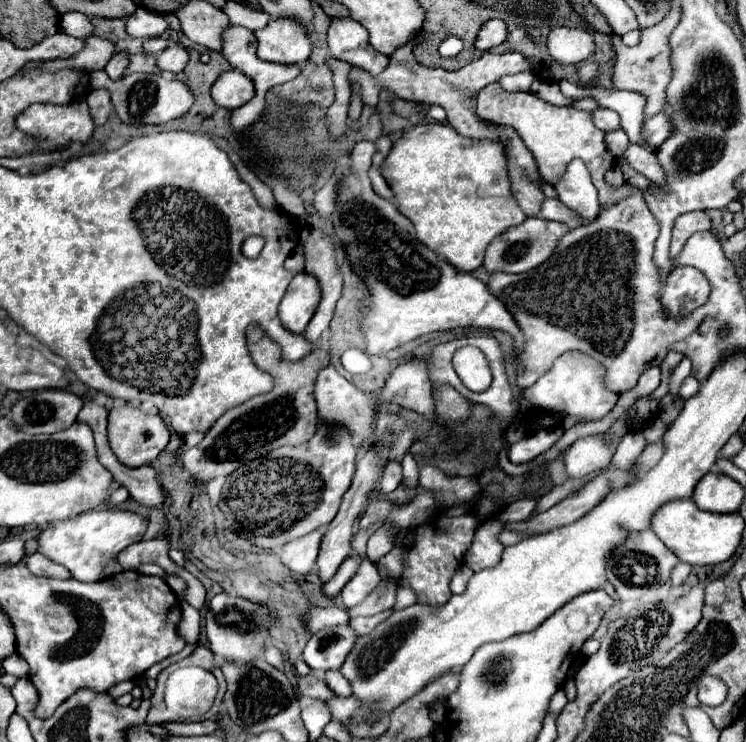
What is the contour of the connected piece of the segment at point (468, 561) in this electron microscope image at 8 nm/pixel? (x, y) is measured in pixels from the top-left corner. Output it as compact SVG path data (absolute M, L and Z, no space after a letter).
M484 521L474 535L472 547L464 555L464 565L472 571L482 571L488 567L496 567L500 563L504 545L500 543L498 535L504 531L502 521Z

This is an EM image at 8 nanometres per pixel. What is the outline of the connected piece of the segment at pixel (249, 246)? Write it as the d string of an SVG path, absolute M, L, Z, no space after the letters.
M248 237L248 239L242 243L242 253L244 253L246 257L258 257L260 251L262 251L262 243L264 243L262 237Z

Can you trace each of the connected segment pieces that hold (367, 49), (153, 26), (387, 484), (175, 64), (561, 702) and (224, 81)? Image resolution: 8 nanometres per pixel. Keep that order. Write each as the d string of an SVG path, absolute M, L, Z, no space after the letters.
M334 19L328 29L328 47L334 59L360 67L372 76L379 75L389 64L389 57L378 53L370 41L368 31L354 19Z
M136 9L126 19L126 33L130 37L140 37L140 39L160 37L166 29L168 29L168 21L164 19L164 15L152 13L148 9Z
M390 459L387 462L381 478L381 491L385 494L392 493L402 479L402 463Z
M174 43L170 47L166 47L160 55L158 55L158 67L162 71L170 71L170 73L182 73L184 67L188 65L190 61L190 55L188 51L180 45L180 43Z
M558 689L558 691L554 693L554 697L552 697L546 713L548 713L548 715L558 715L558 713L564 709L566 703L568 703L568 701L566 701L566 695L564 695L564 689Z
M224 71L210 89L212 99L226 109L238 109L254 97L252 81L240 71Z

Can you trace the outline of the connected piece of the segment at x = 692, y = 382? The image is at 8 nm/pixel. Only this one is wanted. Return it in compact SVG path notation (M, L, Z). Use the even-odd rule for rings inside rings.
M690 375L690 377L684 379L684 383L680 385L680 397L682 397L682 399L690 399L696 391L698 391L698 381Z

